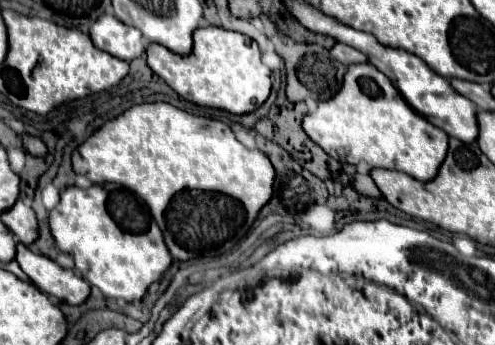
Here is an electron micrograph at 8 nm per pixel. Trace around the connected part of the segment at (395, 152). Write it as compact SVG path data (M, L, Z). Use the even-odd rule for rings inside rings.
M371 63L349 65L343 75L341 89L331 99L319 101L317 109L303 117L303 131L325 153L329 153L333 159L337 159L341 163L357 165L357 163L365 161L369 167L387 167L387 169L397 169L397 171L409 173L417 181L431 181L437 175L437 169L445 159L447 139L449 139L447 133L443 133L443 129L435 127L423 115L419 115L415 109L411 109L407 105L407 101L401 97L401 93L391 85L391 81L379 69L375 69Z

